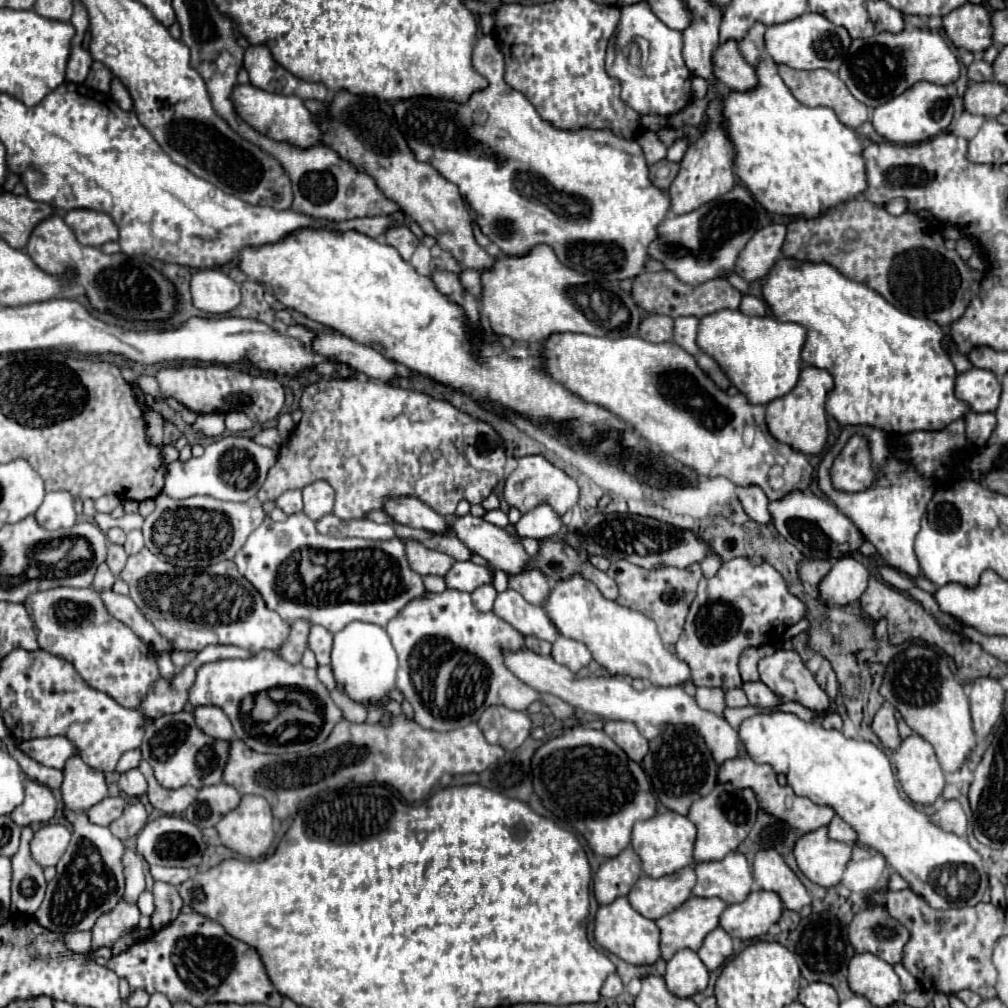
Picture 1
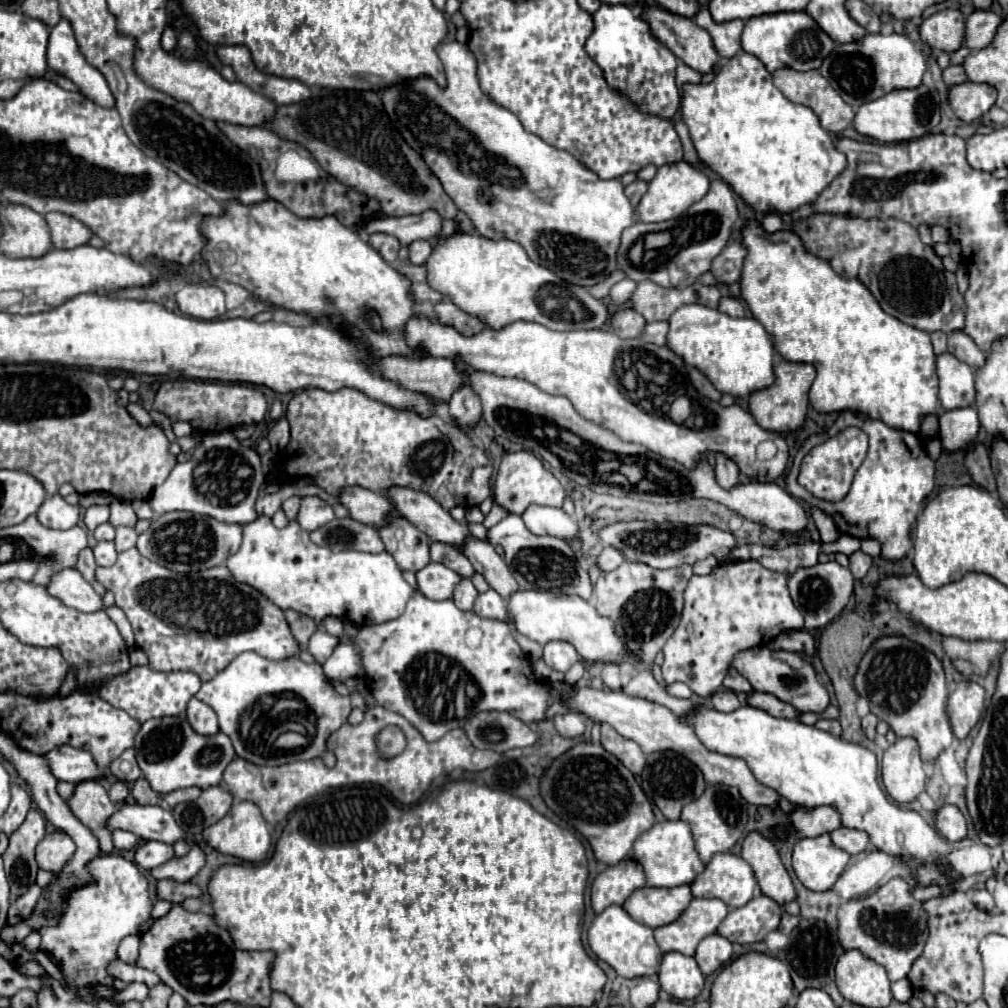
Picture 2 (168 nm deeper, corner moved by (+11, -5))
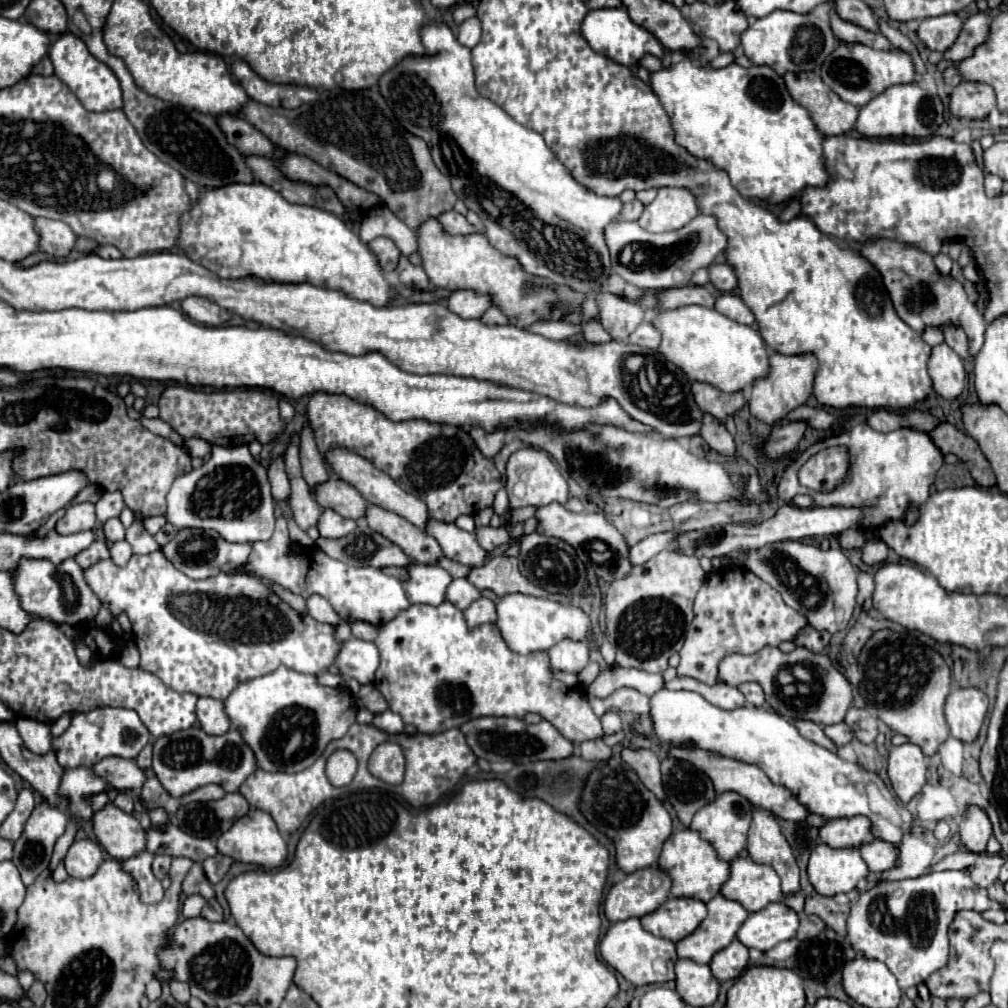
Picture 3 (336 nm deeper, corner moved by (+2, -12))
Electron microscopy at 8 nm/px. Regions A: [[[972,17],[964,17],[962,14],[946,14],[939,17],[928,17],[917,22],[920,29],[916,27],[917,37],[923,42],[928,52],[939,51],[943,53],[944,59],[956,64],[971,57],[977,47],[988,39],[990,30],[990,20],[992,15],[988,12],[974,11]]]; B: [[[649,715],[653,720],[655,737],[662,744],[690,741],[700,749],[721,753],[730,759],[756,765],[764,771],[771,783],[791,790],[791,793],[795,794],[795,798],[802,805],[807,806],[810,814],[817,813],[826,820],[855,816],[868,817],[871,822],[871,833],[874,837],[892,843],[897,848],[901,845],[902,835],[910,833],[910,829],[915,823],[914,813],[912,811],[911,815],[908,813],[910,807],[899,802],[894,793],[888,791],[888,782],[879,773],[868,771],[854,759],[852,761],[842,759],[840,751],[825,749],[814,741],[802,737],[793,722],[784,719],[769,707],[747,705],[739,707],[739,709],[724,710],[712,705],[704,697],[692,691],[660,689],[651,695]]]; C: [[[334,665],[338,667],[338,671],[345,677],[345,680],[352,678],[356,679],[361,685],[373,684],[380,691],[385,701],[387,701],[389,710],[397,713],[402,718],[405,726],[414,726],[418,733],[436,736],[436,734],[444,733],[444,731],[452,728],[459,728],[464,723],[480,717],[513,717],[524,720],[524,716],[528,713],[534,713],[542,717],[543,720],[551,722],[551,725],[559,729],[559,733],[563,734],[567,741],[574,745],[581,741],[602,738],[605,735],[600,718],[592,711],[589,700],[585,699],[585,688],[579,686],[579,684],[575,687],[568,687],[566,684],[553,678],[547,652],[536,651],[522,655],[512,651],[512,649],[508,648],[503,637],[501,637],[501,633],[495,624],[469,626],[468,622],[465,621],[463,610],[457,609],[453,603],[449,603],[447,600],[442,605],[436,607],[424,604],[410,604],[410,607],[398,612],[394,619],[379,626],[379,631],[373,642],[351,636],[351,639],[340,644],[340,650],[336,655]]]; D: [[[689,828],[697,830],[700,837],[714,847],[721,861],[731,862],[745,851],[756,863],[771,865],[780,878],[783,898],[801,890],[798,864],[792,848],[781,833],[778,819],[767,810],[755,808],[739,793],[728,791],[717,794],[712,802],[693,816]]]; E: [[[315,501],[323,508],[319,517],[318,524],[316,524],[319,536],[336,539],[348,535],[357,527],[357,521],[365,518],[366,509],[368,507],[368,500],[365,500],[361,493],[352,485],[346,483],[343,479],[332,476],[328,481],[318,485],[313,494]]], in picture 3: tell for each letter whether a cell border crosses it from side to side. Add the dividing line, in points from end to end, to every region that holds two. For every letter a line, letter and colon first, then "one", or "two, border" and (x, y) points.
A: two, border (964, 17), (959, 34), (944, 53)
B: one
C: two, border (373, 642), (378, 649), (379, 657), (373, 683)
D: two, border (755, 808), (752, 811), (746, 835), (745, 851)
E: two, border (323, 508), (332, 508), (341, 516), (351, 518), (356, 522)

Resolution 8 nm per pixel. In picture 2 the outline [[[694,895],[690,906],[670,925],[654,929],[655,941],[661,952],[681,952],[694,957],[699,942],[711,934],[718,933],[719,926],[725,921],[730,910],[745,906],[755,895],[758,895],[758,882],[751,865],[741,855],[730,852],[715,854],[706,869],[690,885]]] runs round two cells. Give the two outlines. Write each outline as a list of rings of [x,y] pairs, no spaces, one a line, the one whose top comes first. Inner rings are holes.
[[[730,852],[715,854],[706,869],[690,885],[694,898],[718,898],[727,903],[730,910],[745,906],[755,895],[758,895],[758,882],[751,865],[741,855]]]
[[[693,898],[690,906],[670,925],[654,929],[655,941],[661,952],[681,952],[694,957],[699,942],[718,933],[730,907],[718,898]]]

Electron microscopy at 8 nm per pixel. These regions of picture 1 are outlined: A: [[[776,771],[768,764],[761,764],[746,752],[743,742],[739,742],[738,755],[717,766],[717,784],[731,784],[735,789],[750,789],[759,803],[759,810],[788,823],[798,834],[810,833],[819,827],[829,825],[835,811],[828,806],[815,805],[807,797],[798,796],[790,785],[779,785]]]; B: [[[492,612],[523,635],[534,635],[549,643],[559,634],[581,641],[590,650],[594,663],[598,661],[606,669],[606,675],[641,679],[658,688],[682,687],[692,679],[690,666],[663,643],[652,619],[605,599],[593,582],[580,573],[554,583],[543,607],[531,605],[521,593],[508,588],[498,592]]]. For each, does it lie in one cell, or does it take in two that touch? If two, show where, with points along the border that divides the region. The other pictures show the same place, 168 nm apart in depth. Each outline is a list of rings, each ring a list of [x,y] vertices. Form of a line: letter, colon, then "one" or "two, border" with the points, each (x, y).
A: one
B: two, border (543, 607), (550, 620), (559, 633)

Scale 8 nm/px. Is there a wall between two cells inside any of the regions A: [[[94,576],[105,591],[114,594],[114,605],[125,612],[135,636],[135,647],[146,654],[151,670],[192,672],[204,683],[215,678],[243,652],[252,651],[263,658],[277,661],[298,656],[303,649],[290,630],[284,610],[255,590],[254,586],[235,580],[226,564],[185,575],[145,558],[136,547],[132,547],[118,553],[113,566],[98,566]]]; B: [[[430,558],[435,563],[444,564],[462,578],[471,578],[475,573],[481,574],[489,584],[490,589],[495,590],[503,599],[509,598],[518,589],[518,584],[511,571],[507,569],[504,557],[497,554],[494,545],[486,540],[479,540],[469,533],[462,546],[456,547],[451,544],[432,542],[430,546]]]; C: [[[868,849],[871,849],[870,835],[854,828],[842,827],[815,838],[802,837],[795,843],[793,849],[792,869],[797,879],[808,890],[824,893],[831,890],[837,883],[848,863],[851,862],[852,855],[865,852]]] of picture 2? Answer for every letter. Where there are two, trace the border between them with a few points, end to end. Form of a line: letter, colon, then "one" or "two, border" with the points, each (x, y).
A: one
B: two, border (458, 547), (457, 549), (474, 567), (476, 572)
C: two, border (830, 833), (830, 839), (833, 843), (851, 855)

